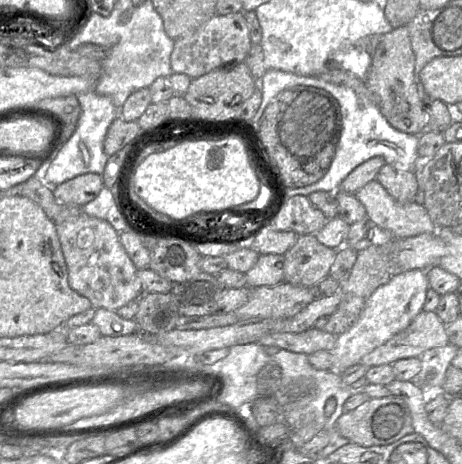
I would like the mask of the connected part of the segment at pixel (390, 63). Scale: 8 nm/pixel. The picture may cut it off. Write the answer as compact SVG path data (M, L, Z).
M406 25L395 27L380 37L364 78L368 101L374 104L395 129L420 135L428 129L428 117L417 92L414 75L415 56Z

